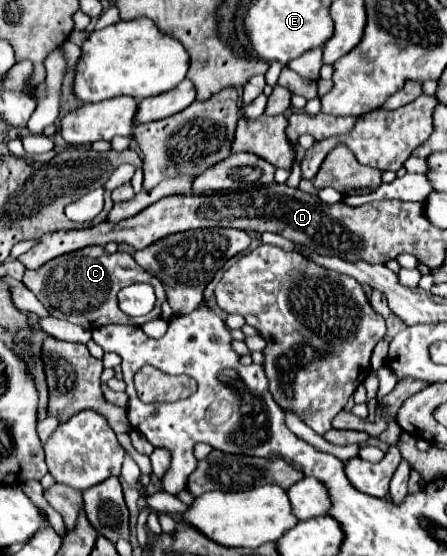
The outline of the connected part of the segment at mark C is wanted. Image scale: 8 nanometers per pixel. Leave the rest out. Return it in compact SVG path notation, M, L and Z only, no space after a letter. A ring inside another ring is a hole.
M91 245L73 253L65 253L63 257L55 257L55 261L47 261L43 267L35 271L25 271L23 283L35 293L35 297L43 303L49 315L71 321L89 331L109 325L109 323L143 325L147 319L161 317L161 303L165 301L165 289L161 281L153 277L151 273L147 273L143 267L139 267L129 253L117 251L109 255L99 245ZM131 283L151 283L159 299L159 311L151 311L151 315L145 315L139 319L131 319L123 315L123 311L119 311L119 305L117 305L117 293L121 291L121 287L127 287Z

